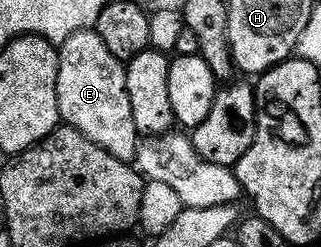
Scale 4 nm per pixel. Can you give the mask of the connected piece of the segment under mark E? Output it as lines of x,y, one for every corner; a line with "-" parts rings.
94,28
82,29
73,35
69,35
69,39
65,39
58,46
59,66
57,67
57,107
62,124
71,125
77,131
81,131
81,135
85,135
85,139
93,139
93,143
97,143
97,147
105,147
105,151
109,151
109,155
113,155
121,161
128,163
134,162
135,151
141,144
141,134
135,128
133,123
133,111
129,107
129,91
125,91
125,65
119,58
113,55
113,51
109,51
109,47
105,47
105,43
101,43
101,35
97,35

